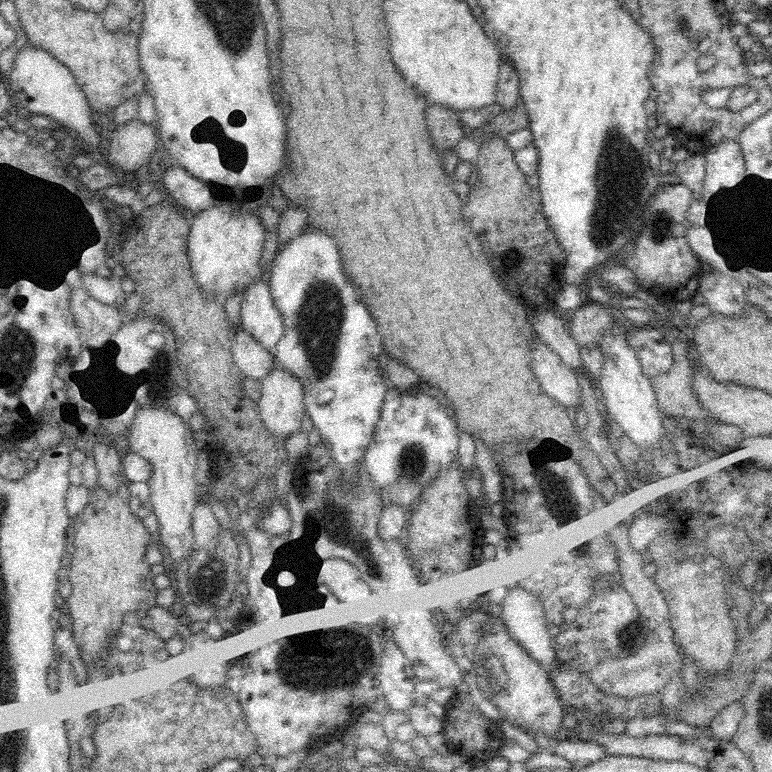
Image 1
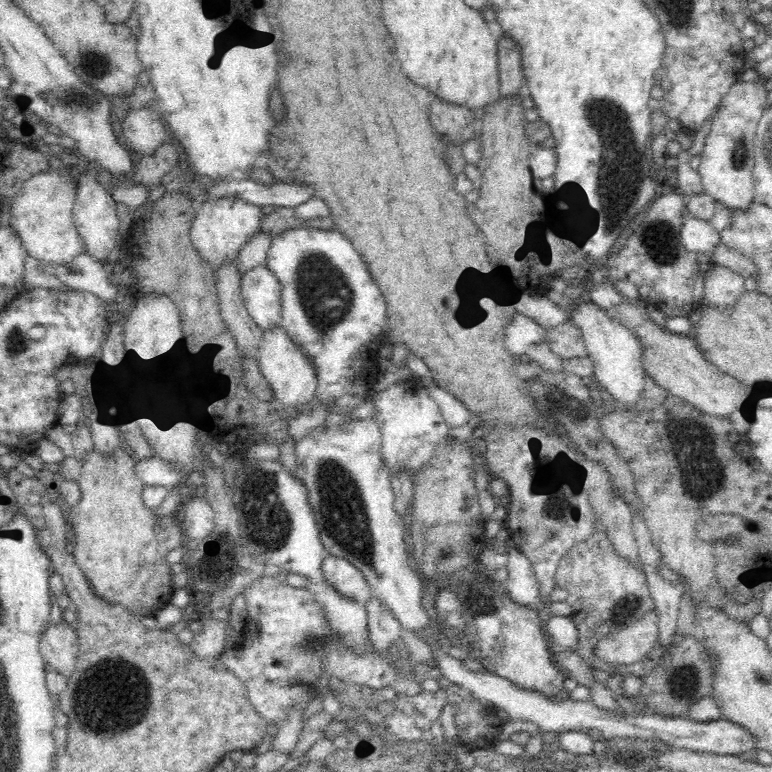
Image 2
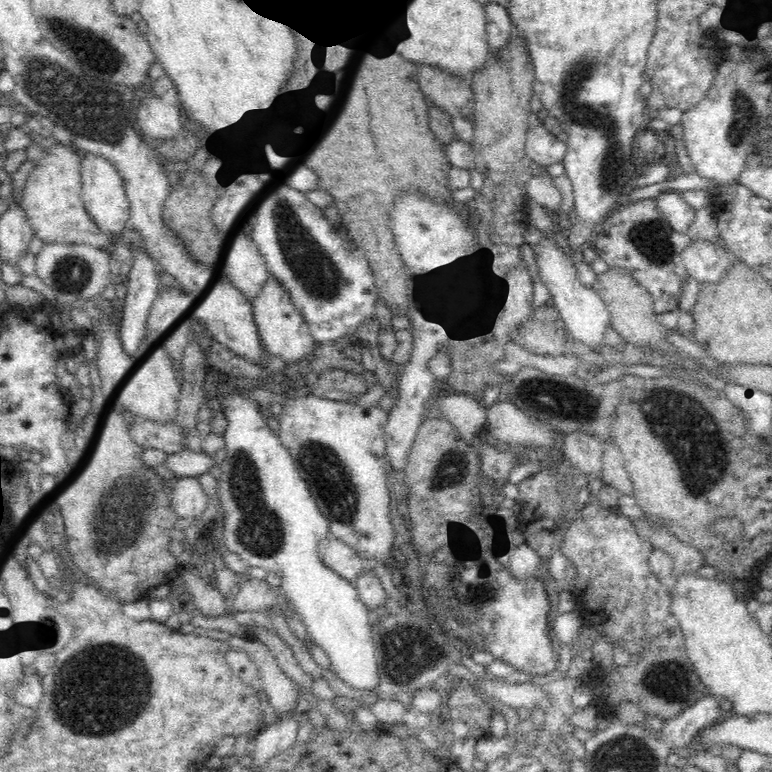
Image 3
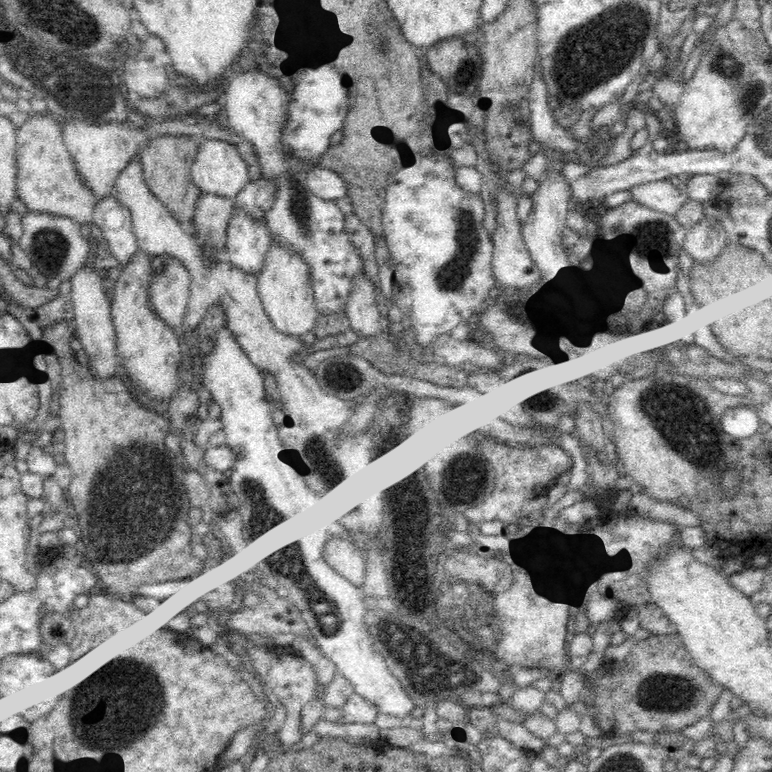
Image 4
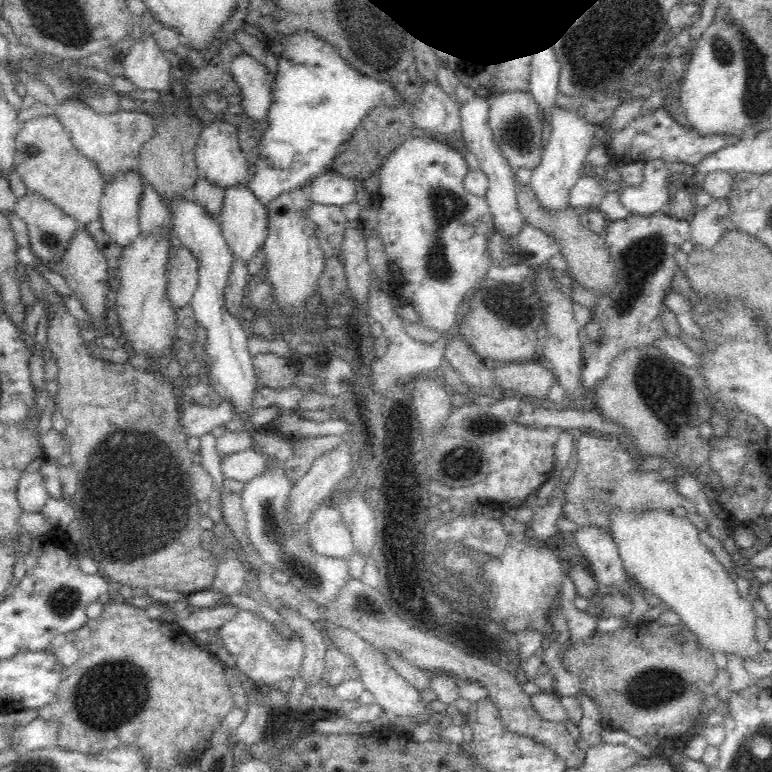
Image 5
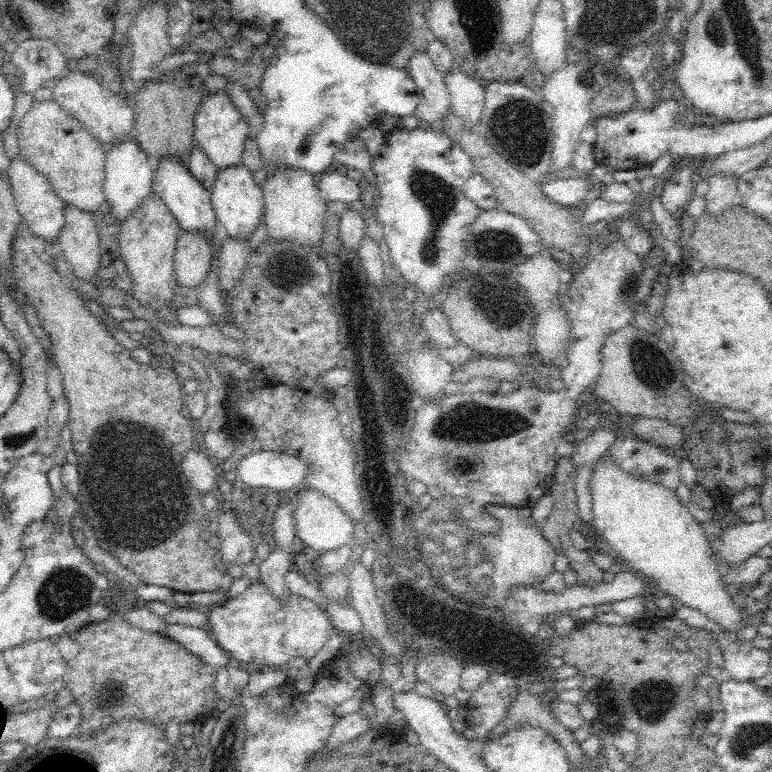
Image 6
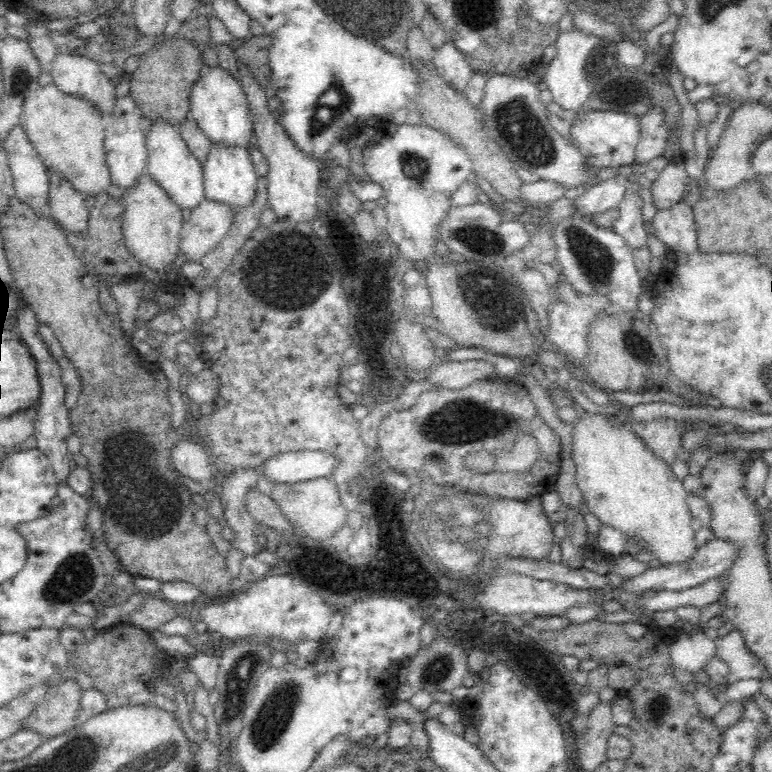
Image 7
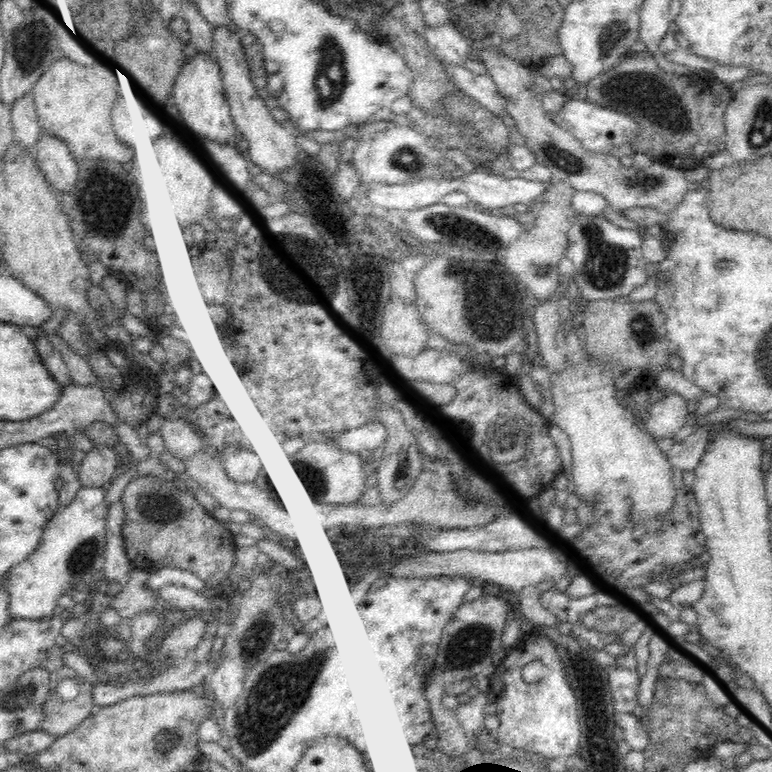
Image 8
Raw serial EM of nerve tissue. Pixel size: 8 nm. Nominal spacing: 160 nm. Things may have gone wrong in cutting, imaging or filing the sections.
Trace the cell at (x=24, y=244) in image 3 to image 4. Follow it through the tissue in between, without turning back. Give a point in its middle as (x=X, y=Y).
(x=1, y=136)

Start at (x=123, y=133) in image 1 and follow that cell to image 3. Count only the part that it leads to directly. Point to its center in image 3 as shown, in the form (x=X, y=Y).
(x=161, y=122)

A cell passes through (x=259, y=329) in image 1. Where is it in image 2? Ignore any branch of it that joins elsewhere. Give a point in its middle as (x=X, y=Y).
(x=260, y=290)

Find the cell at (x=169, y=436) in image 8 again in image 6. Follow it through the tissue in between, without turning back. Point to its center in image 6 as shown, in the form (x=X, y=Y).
(x=198, y=469)

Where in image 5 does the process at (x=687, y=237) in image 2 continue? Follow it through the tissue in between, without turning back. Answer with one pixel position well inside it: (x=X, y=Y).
(x=652, y=198)

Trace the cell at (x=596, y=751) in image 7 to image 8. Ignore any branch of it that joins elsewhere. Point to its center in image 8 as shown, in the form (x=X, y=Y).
(x=624, y=684)

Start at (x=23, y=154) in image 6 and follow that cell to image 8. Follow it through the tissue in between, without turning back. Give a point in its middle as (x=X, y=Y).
(x=74, y=103)

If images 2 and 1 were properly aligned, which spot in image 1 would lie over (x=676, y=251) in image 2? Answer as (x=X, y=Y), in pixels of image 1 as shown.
(x=672, y=241)

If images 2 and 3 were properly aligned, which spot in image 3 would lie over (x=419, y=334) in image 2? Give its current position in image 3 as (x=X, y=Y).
(x=415, y=331)

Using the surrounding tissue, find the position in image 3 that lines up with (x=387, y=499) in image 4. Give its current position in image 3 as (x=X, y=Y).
(x=375, y=483)

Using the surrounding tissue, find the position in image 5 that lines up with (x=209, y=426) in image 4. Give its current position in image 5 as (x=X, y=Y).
(x=213, y=433)

